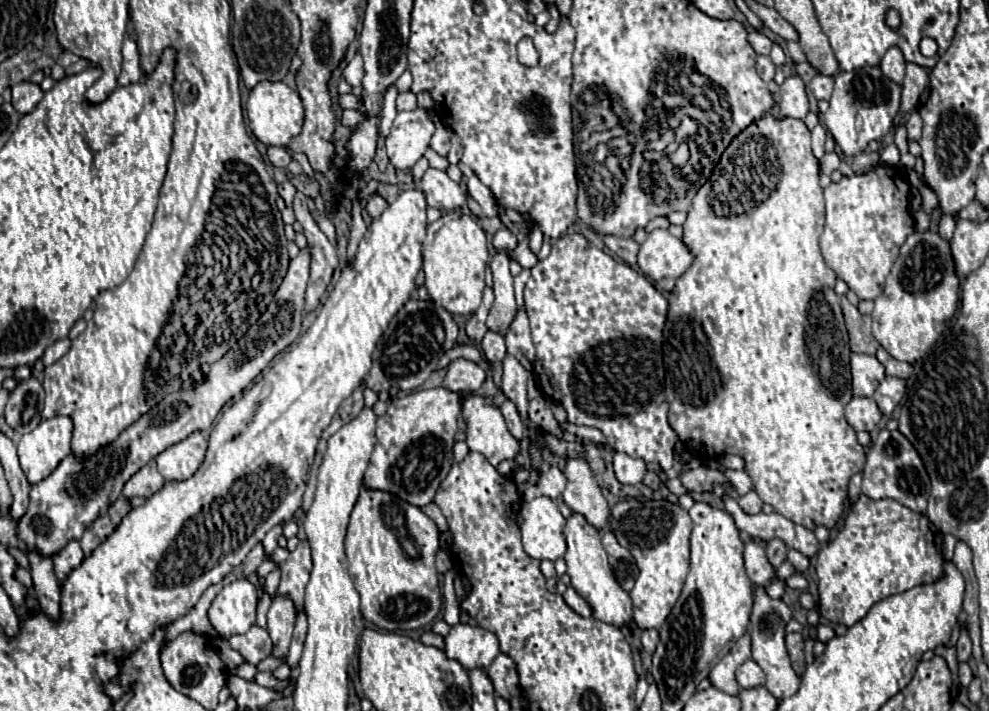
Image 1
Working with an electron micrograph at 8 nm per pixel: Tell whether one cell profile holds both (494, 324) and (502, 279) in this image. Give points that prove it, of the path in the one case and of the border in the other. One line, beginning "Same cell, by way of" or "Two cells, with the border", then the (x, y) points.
Same cell, by way of (508, 288)

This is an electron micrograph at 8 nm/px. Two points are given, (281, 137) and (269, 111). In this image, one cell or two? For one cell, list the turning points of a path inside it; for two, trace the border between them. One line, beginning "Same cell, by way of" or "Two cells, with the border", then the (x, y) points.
Same cell, by way of (272, 128)

